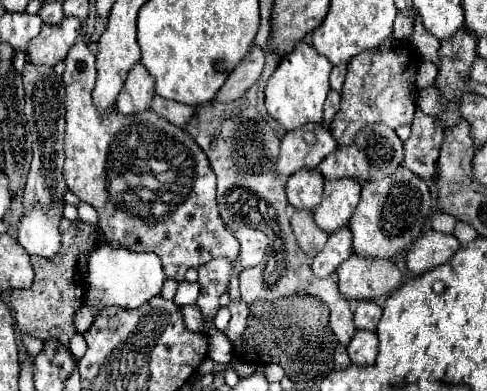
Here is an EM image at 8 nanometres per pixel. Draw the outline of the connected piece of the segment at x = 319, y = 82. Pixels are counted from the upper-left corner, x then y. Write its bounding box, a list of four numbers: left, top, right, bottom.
[265,41,329,131]

